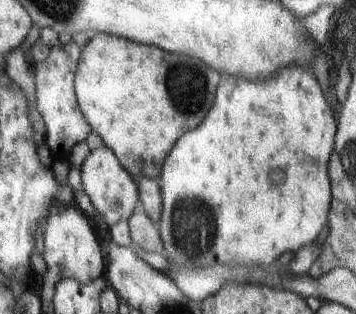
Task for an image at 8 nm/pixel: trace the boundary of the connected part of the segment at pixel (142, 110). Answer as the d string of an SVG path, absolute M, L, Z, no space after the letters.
M102 33L94 34L91 42L85 46L83 59L81 60L81 66L77 74L77 95L79 96L82 110L85 112L86 118L90 121L92 128L102 138L104 144L115 150L118 158L130 174L135 179L148 177L150 180L155 180L161 176L160 172L164 170L164 160L168 158L169 152L176 146L181 136L185 132L191 131L192 128L196 128L196 124L200 124L200 120L212 108L218 84L220 84L218 72L214 72L212 68L206 68L206 64L202 64L200 60L194 60L194 58L188 58L188 56L178 56L178 54L174 53L168 54L168 52L162 52L160 48L144 46L143 44L135 43L133 40L128 40L126 37Z

